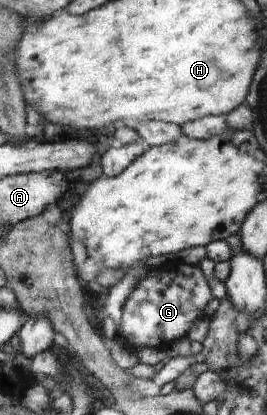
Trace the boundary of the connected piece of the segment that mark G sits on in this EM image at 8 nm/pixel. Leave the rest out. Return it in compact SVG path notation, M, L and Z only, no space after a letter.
M196 264L196 280L186 274L178 274L172 268L152 267L145 278L138 282L131 291L128 299L124 302L120 328L120 338L128 348L134 346L145 346L160 348L162 342L170 342L176 338L182 338L188 334L192 322L200 316L202 308L210 302L210 286Z

